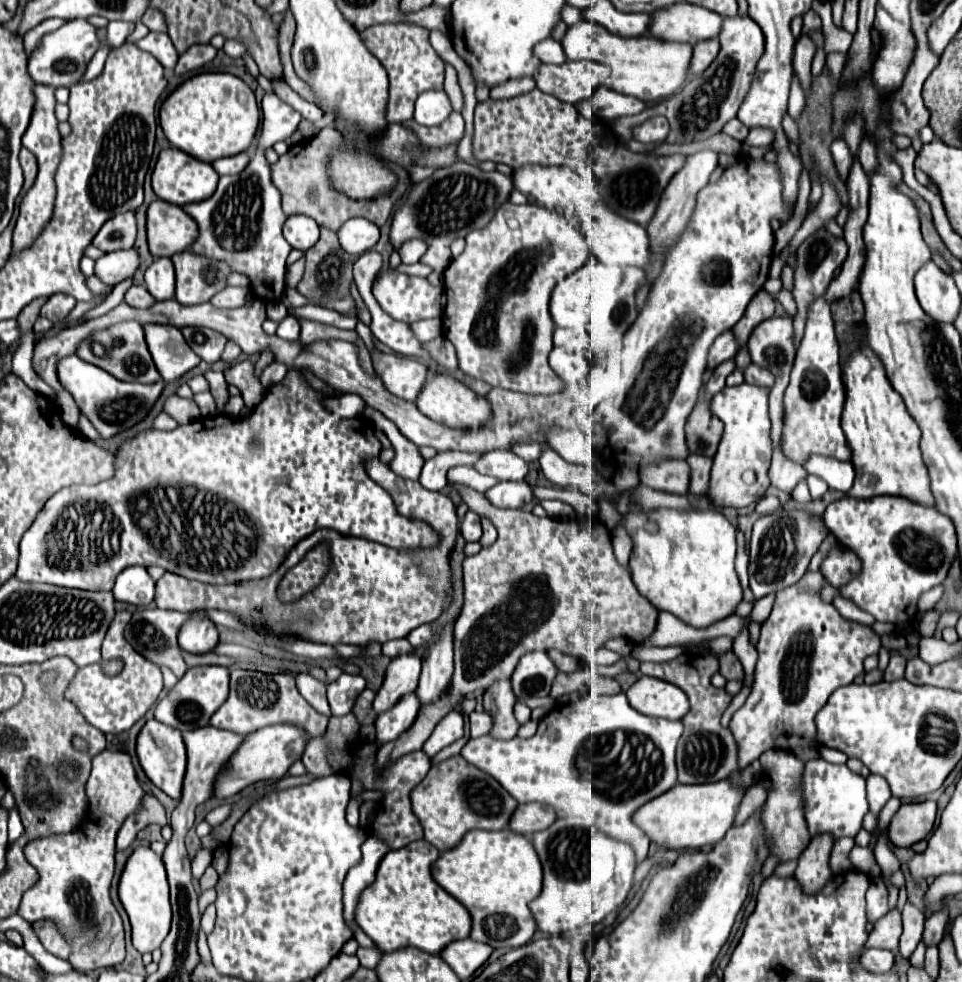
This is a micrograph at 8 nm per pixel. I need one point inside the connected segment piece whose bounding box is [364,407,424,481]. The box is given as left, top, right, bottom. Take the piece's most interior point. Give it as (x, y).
(407, 462)

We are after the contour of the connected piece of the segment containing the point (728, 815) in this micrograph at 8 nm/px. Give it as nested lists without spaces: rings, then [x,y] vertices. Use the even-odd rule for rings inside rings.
[[[728,781],[706,783],[706,785],[682,785],[676,783],[666,793],[654,797],[646,805],[642,805],[634,815],[632,821],[650,837],[652,843],[664,849],[700,849],[706,845],[716,845],[724,833],[732,827],[744,825],[744,821],[764,805],[766,791],[756,783],[754,787],[736,789]],[[744,795],[744,801],[742,801]],[[740,805],[740,809],[738,809]],[[736,815],[736,821],[734,821]]]

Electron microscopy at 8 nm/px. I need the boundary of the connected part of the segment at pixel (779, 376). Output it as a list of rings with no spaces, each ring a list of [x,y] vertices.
[[[770,317],[766,321],[762,321],[750,335],[748,339],[748,353],[754,365],[768,369],[770,373],[774,373],[776,377],[776,385],[772,389],[770,395],[770,419],[772,419],[772,441],[774,447],[780,441],[780,431],[782,431],[782,397],[784,397],[784,389],[788,387],[788,375],[794,363],[794,327],[792,327],[792,319],[790,317]]]

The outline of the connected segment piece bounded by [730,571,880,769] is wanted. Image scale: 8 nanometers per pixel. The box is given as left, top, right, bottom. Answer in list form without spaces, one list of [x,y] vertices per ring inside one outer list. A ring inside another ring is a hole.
[[[808,571],[802,581],[792,585],[790,589],[782,589],[776,593],[774,607],[766,625],[762,623],[760,641],[758,641],[758,663],[754,675],[754,687],[746,699],[746,703],[732,715],[730,731],[738,743],[738,765],[746,769],[752,761],[756,761],[768,749],[784,749],[798,757],[800,761],[810,761],[820,757],[818,739],[816,739],[816,713],[826,705],[830,693],[838,687],[850,685],[856,675],[864,673],[864,659],[868,655],[876,655],[880,649],[878,633],[862,623],[844,619],[832,603],[824,603],[820,597],[822,587],[826,585],[826,577],[820,571]]]

